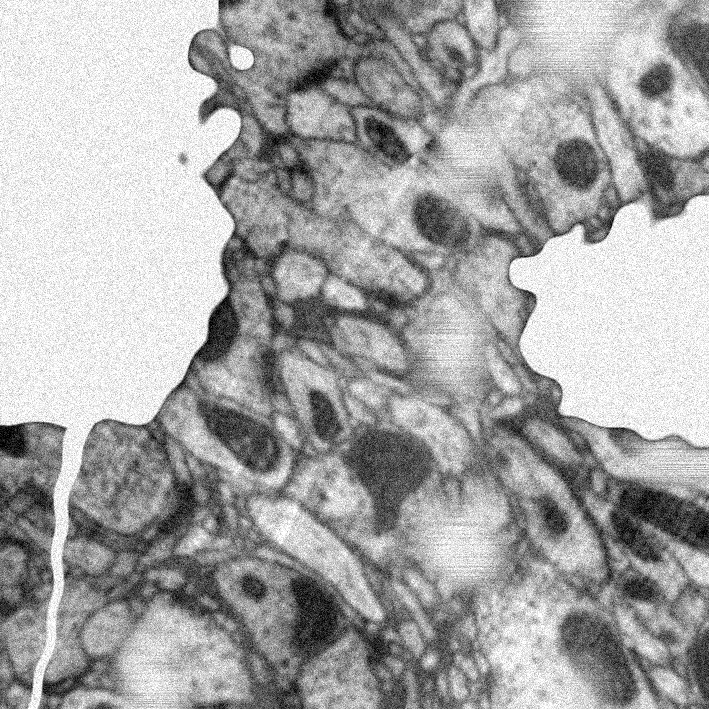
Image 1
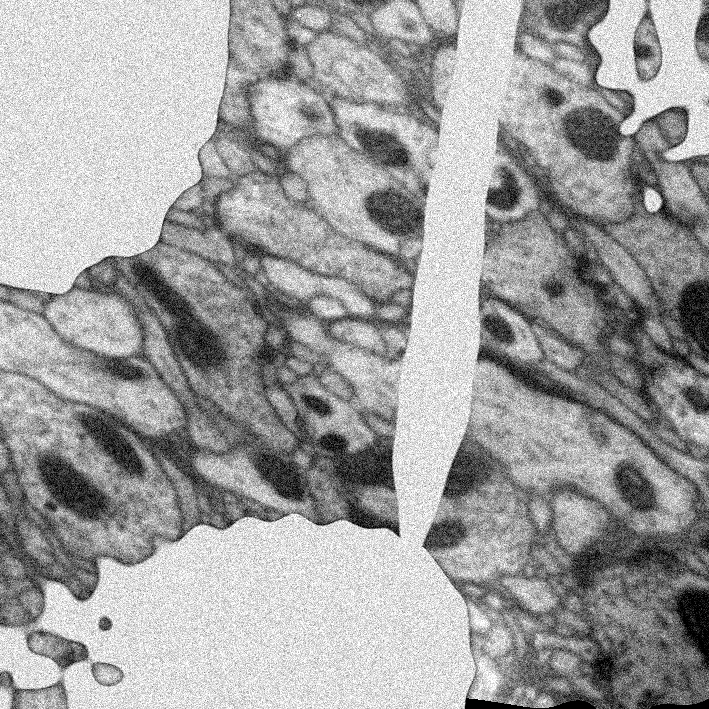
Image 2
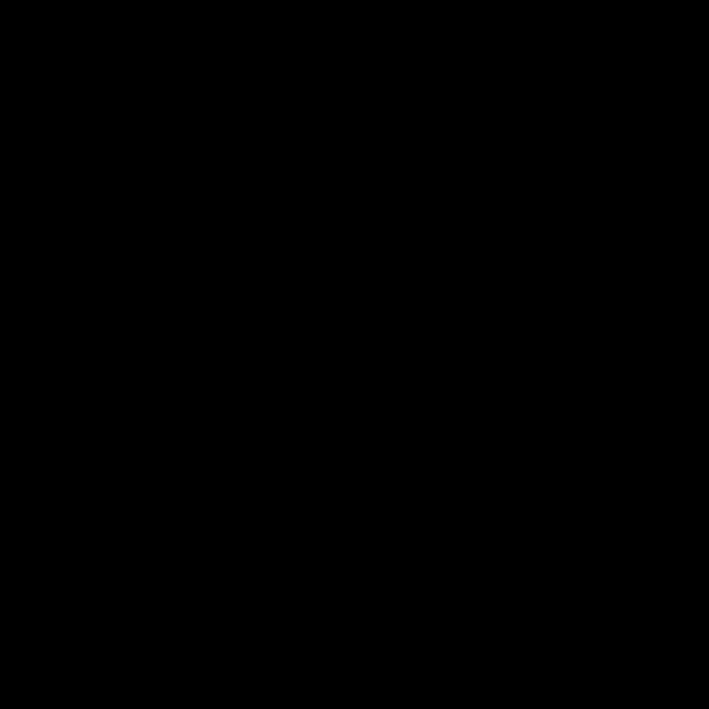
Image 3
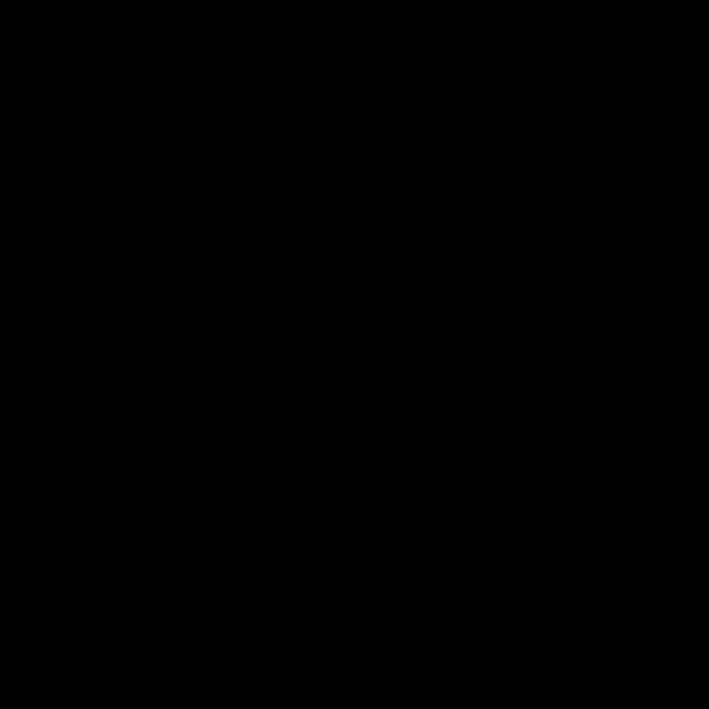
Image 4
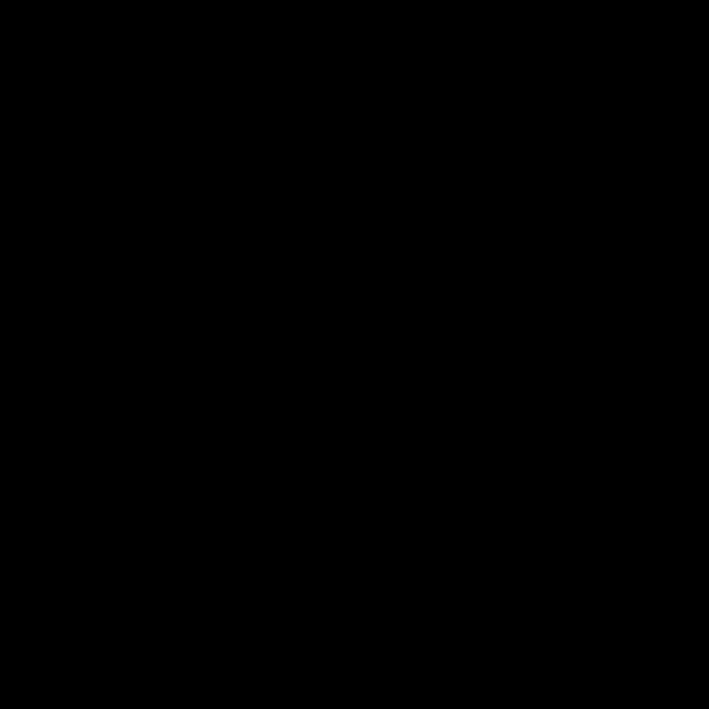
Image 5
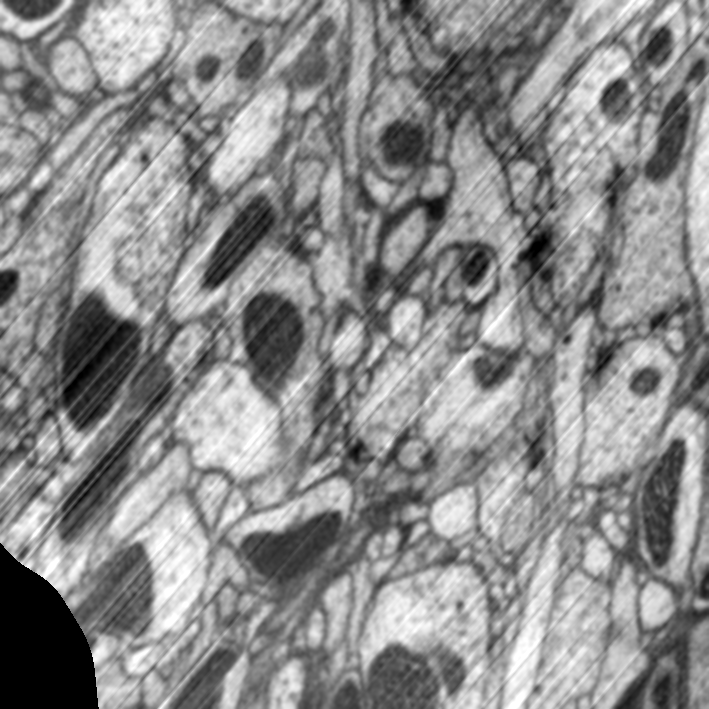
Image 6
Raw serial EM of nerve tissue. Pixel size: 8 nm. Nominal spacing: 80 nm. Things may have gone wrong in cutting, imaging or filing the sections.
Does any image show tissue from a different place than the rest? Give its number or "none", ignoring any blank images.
none

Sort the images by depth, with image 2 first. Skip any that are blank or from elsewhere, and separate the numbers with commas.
2, 1, 6

